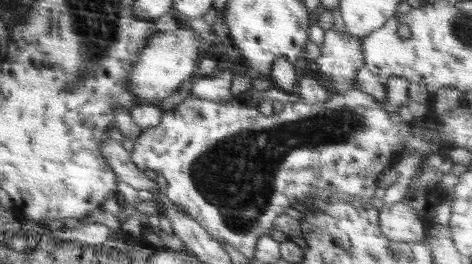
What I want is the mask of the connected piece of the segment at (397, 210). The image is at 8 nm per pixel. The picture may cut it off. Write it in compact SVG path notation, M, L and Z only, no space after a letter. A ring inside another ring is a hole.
M399 201L384 205L378 213L380 234L392 242L422 242L426 224L412 206Z

